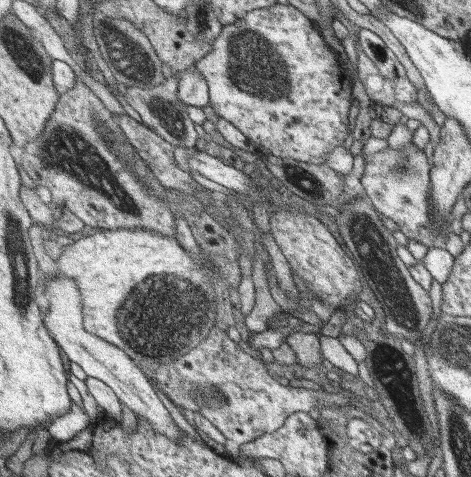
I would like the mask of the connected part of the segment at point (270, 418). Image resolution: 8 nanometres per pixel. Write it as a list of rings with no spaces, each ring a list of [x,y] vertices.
[[[213,327],[209,337],[190,350],[187,355],[177,359],[177,362],[159,365],[159,368],[149,372],[151,379],[157,380],[157,387],[167,392],[167,396],[189,414],[200,412],[217,426],[229,438],[236,443],[251,442],[259,439],[265,433],[280,430],[285,426],[285,421],[293,413],[309,412],[311,409],[322,410],[323,407],[339,407],[339,405],[351,404],[348,395],[344,392],[327,394],[327,392],[317,392],[317,390],[306,389],[289,384],[283,386],[277,381],[274,372],[267,370],[267,364],[259,359],[249,356],[243,352],[229,336],[227,331],[221,327]]]

